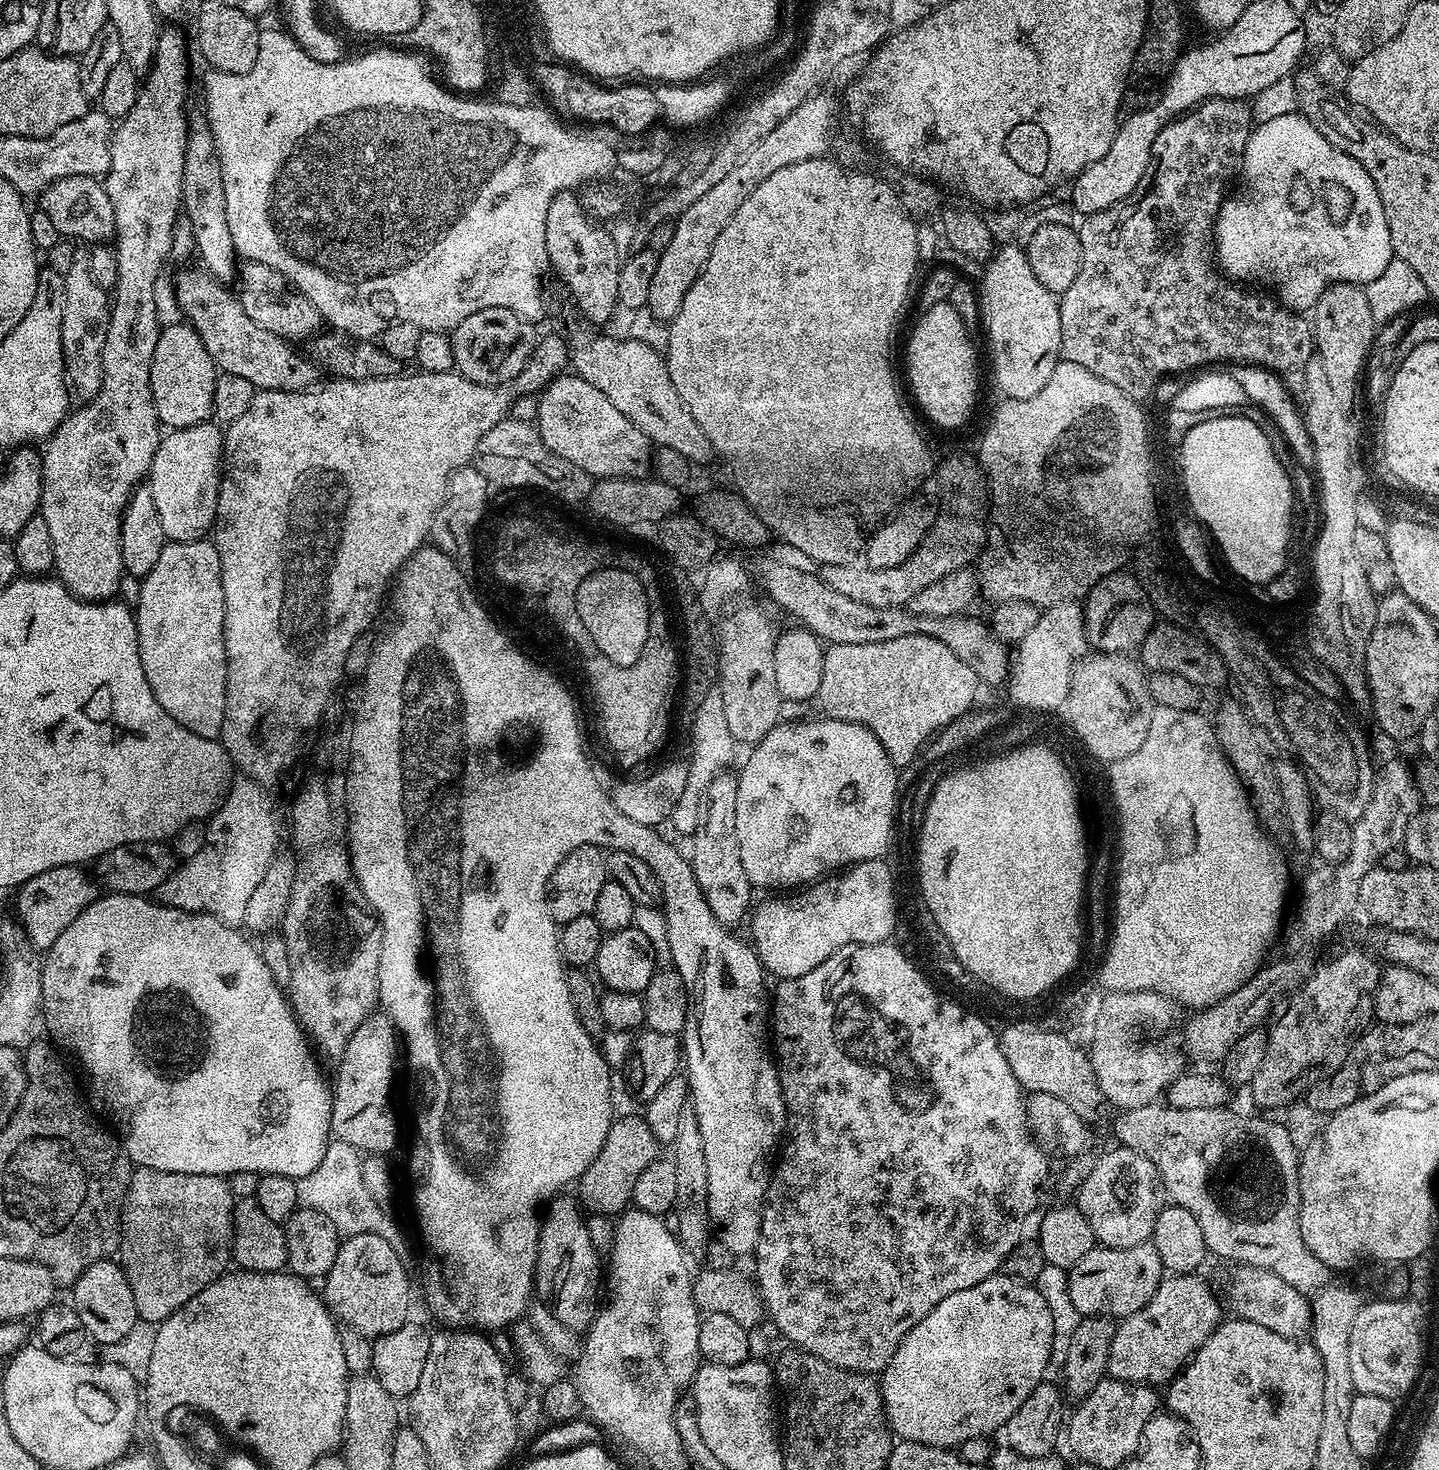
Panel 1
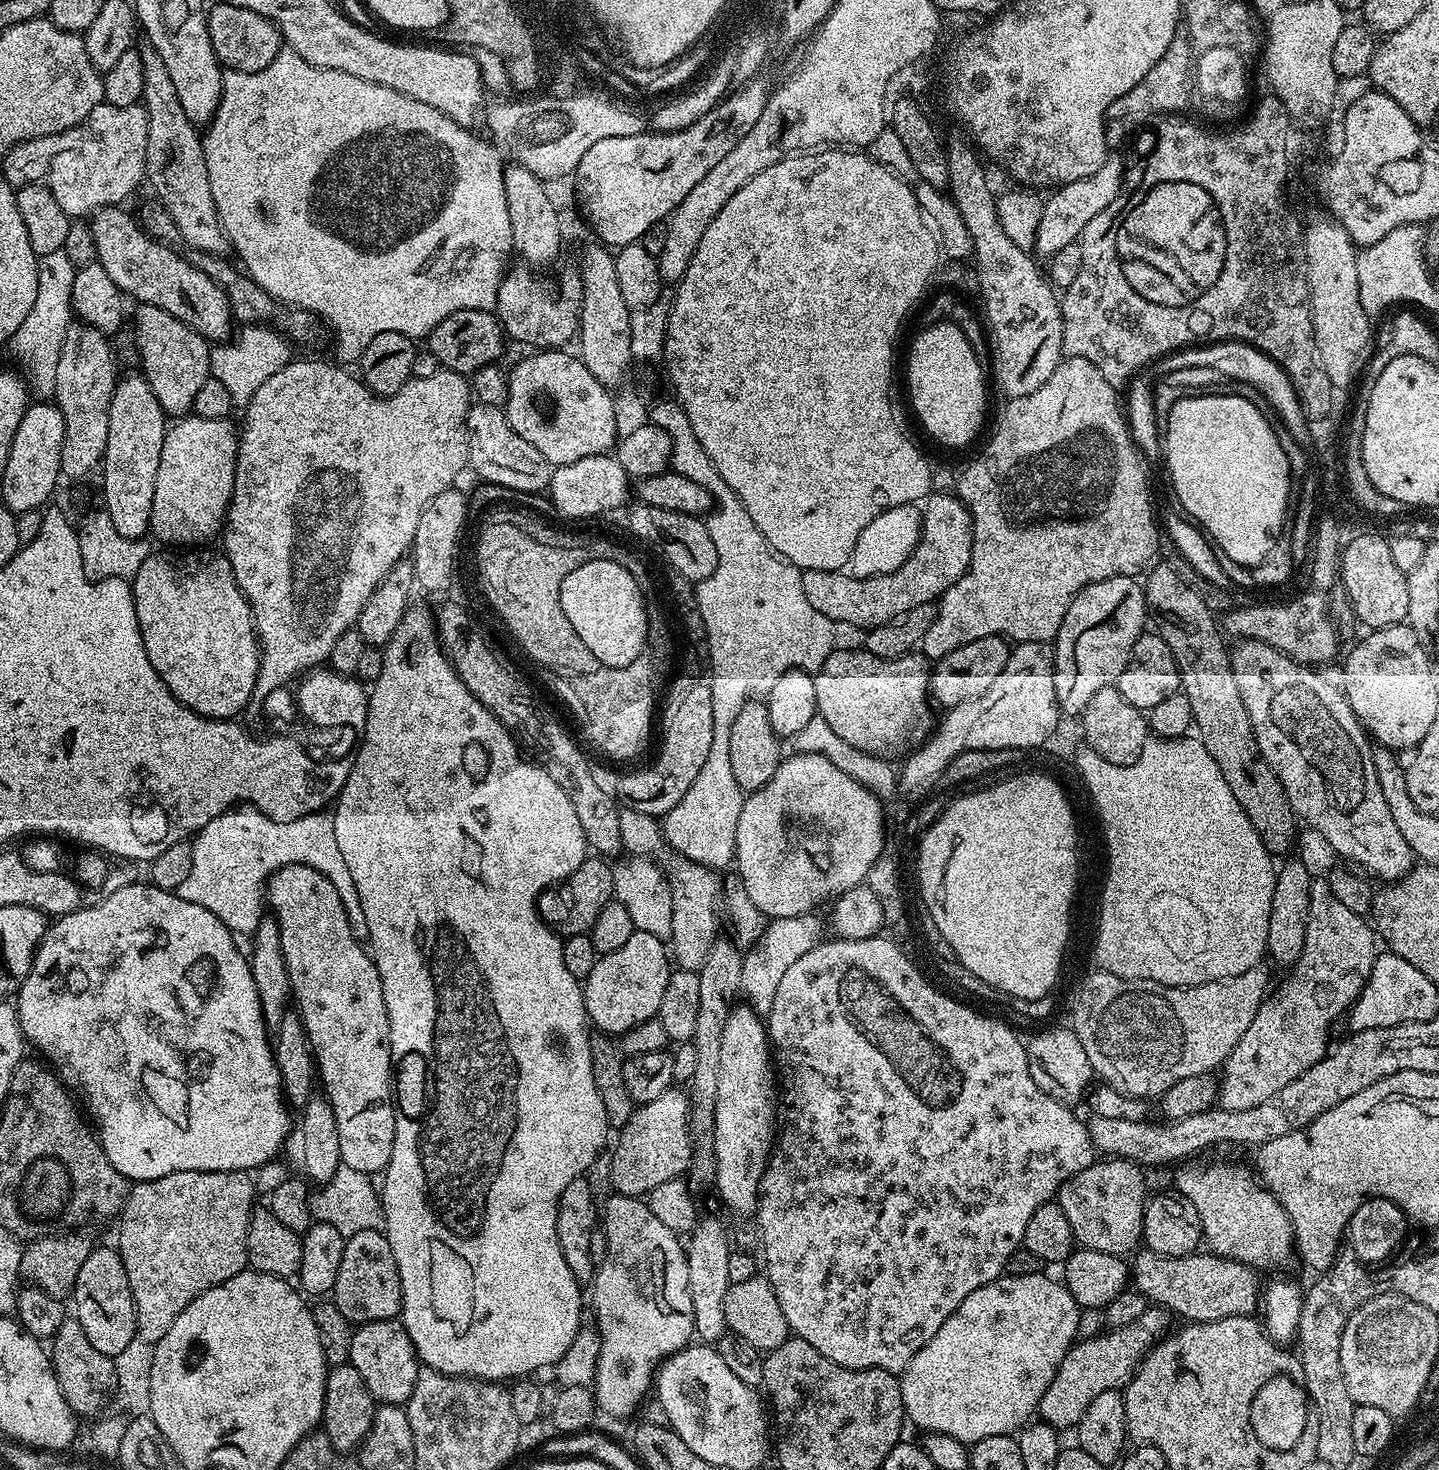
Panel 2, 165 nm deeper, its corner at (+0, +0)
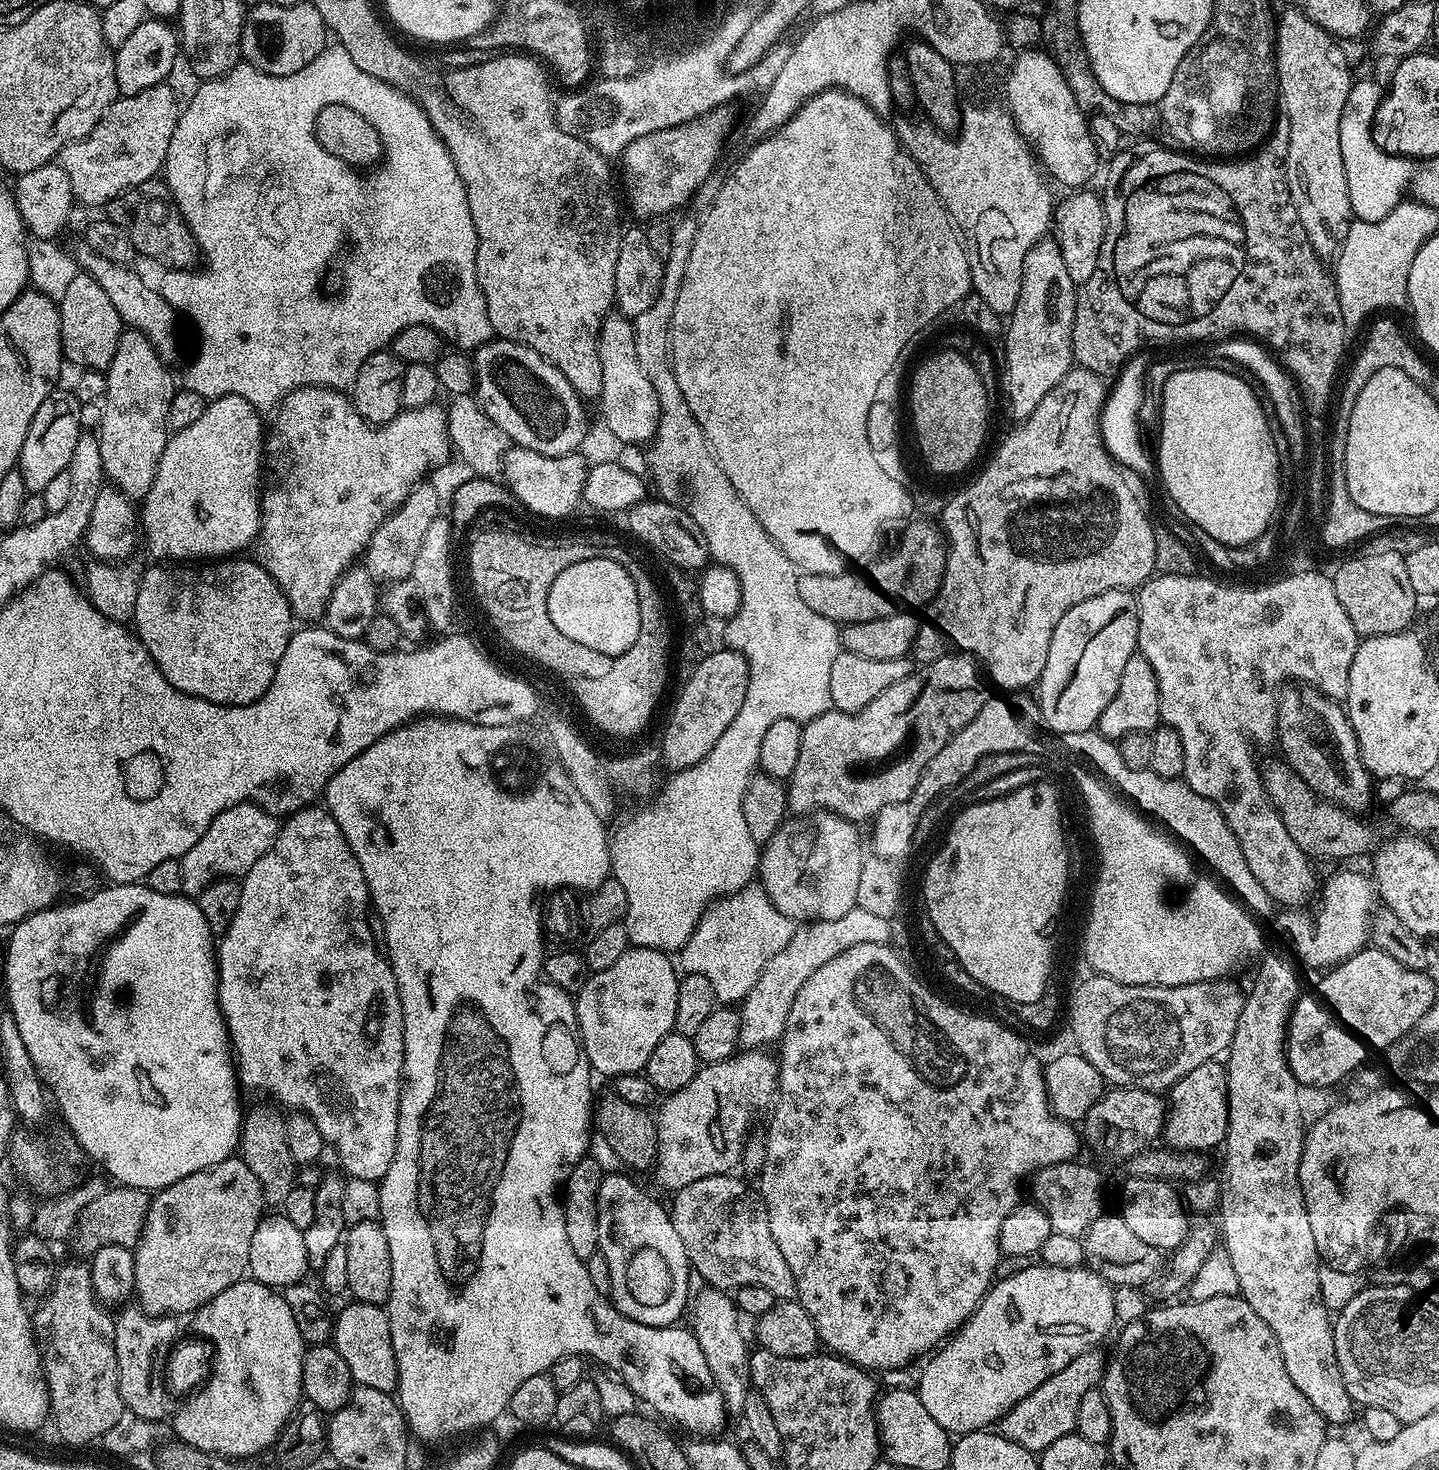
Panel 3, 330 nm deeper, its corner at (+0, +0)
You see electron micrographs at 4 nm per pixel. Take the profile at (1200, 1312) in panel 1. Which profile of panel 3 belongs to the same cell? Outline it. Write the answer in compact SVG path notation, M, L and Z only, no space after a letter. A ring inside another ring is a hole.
M1100 1350L1083 1352L1066 1366L1066 1370L1058 1370L1054 1378L1046 1378L1034 1394L1022 1398L1022 1402L1014 1405L998 1422L1000 1435L1005 1436L1010 1442L1018 1442L1026 1450L1037 1454L1046 1450L1050 1442L1058 1442L1058 1438L1066 1438L1076 1431L1078 1422L1078 1406L1086 1390L1100 1388L1104 1379L1105 1353Z

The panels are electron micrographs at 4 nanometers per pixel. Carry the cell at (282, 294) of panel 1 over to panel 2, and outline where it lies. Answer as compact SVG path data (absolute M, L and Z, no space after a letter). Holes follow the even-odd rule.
M150 46L139 49L144 71L144 109L148 112L146 134L146 166L144 175L156 191L155 199L176 223L179 239L185 240L197 253L227 257L230 241L220 224L220 215L210 194L210 174L206 170L204 142L197 125L186 118L182 102L174 91L174 82L162 63L162 58Z

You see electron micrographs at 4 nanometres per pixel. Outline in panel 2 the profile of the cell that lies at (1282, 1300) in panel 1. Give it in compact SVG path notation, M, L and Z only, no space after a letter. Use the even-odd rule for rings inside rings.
M1204 1250L1178 1258L1140 1251L1135 1253L1136 1261L1130 1264L1130 1280L1135 1291L1147 1296L1153 1305L1166 1308L1169 1313L1176 1315L1177 1312L1185 1316L1185 1321L1201 1324L1231 1316L1252 1316L1261 1303L1262 1282L1247 1264L1227 1260L1225 1256L1209 1254Z

